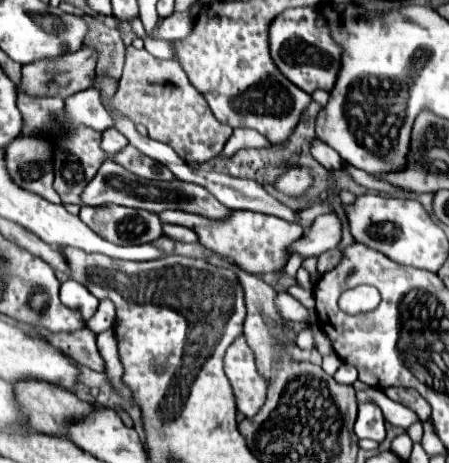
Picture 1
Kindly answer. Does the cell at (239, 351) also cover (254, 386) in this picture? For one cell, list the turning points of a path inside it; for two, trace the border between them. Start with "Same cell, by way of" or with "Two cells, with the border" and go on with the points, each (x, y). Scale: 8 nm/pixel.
Same cell, by way of (228, 358)

